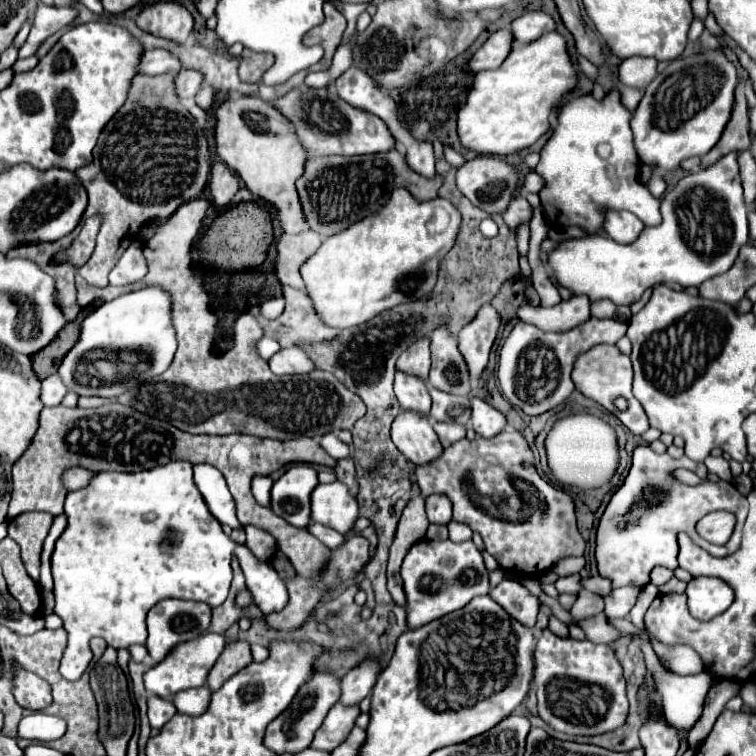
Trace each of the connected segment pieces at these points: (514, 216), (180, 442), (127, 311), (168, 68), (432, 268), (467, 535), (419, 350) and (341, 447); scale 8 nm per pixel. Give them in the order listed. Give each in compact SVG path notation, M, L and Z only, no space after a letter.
M518 194L518 196L510 202L510 206L508 206L508 210L502 214L502 218L504 218L506 226L510 226L510 232L516 234L516 228L518 228L520 224L526 224L526 222L532 220L532 206L528 204L528 200L526 200L522 194Z
M106 404L98 410L94 408L66 408L52 406L44 408L40 414L40 428L24 452L24 456L12 468L12 500L8 510L8 520L24 512L48 512L53 516L64 512L64 502L68 490L62 486L62 470L70 466L82 466L92 472L116 470L116 472L138 472L148 470L172 460L186 460L192 464L206 462L224 472L232 498L236 502L236 514L240 524L254 524L270 532L282 554L288 556L294 570L302 576L312 576L326 562L328 548L320 544L308 530L294 528L286 520L278 518L270 508L260 506L252 492L250 482L254 476L268 476L292 462L308 462L334 466L334 460L312 440L296 438L288 442L256 438L248 434L230 434L230 436L194 436L182 432L168 422L142 414L124 404Z
M146 286L136 292L128 292L124 296L118 296L110 302L104 302L100 308L96 308L92 314L88 314L82 322L80 340L76 346L66 354L62 360L58 374L62 376L68 390L80 394L80 396L106 396L114 398L120 396L130 388L130 382L124 384L112 384L112 386L100 386L100 388L86 388L78 382L78 362L80 358L96 348L110 348L110 350L128 350L128 352L142 352L144 358L148 358L148 372L146 378L154 378L168 370L174 352L176 352L176 332L172 326L172 314L170 314L170 294L162 290L162 286Z
M148 50L142 58L140 74L156 76L164 72L180 72L182 68L184 68L182 62L176 56L172 56L168 50Z
M404 188L394 190L390 194L390 202L386 202L386 206L382 210L378 210L378 214L374 214L370 218L362 218L360 222L354 222L354 226L350 226L350 228L346 228L346 230L342 230L342 232L338 232L338 234L334 234L330 238L326 238L324 244L318 248L318 252L302 266L302 278L304 278L304 284L306 284L306 292L312 298L314 306L316 306L316 312L332 328L350 328L350 326L358 326L358 324L368 322L370 318L374 318L376 314L380 314L380 312L384 312L388 308L394 308L394 306L400 306L400 304L406 304L406 302L416 302L416 300L428 296L434 290L434 286L436 286L436 272L438 272L438 266L440 266L442 258L452 250L452 246L456 242L456 236L460 232L460 222L462 222L462 216L460 216L458 208L446 198L432 198L432 200L420 202Z
M450 522L448 524L448 530L450 530L450 540L452 542L464 542L464 540L472 540L472 530L464 524L458 524L458 522Z
M418 340L414 342L400 358L396 364L398 370L416 374L416 378L422 378L426 382L428 370L430 370L430 342L428 340Z
M326 434L320 438L320 446L336 460L342 460L342 458L348 458L350 456L350 446L346 446L344 442L340 442L336 438L336 434Z

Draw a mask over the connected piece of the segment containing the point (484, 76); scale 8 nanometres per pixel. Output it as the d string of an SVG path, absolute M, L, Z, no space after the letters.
M560 32L544 34L542 38L530 42L530 44L516 44L506 62L488 72L478 72L472 90L468 92L468 102L458 112L458 136L460 142L476 150L478 154L486 156L508 156L518 150L530 148L540 136L544 136L550 128L550 114L554 106L562 104L566 94L570 94L578 86L578 68L572 64L566 40Z

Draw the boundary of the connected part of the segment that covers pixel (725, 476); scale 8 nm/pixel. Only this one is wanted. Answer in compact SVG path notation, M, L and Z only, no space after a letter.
M709 455L704 464L707 467L708 472L716 474L720 480L731 481L733 475L730 470L729 463L722 457L715 457Z

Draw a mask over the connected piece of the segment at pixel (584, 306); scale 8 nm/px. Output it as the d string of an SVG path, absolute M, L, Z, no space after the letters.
M570 296L568 300L562 300L560 304L550 306L550 308L520 306L516 310L516 316L528 324L542 328L542 330L560 332L560 330L574 328L590 318L590 298Z

